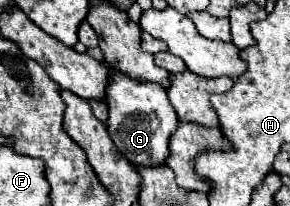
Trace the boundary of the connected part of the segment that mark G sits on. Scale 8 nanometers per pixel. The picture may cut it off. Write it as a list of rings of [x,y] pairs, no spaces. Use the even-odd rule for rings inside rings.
[[[109,69],[109,81],[105,89],[105,103],[109,107],[107,129],[117,145],[117,149],[133,163],[133,165],[161,165],[165,163],[169,151],[167,143],[171,133],[177,129],[177,115],[167,99],[167,91],[163,85],[153,81],[139,81],[125,75],[119,69]]]

